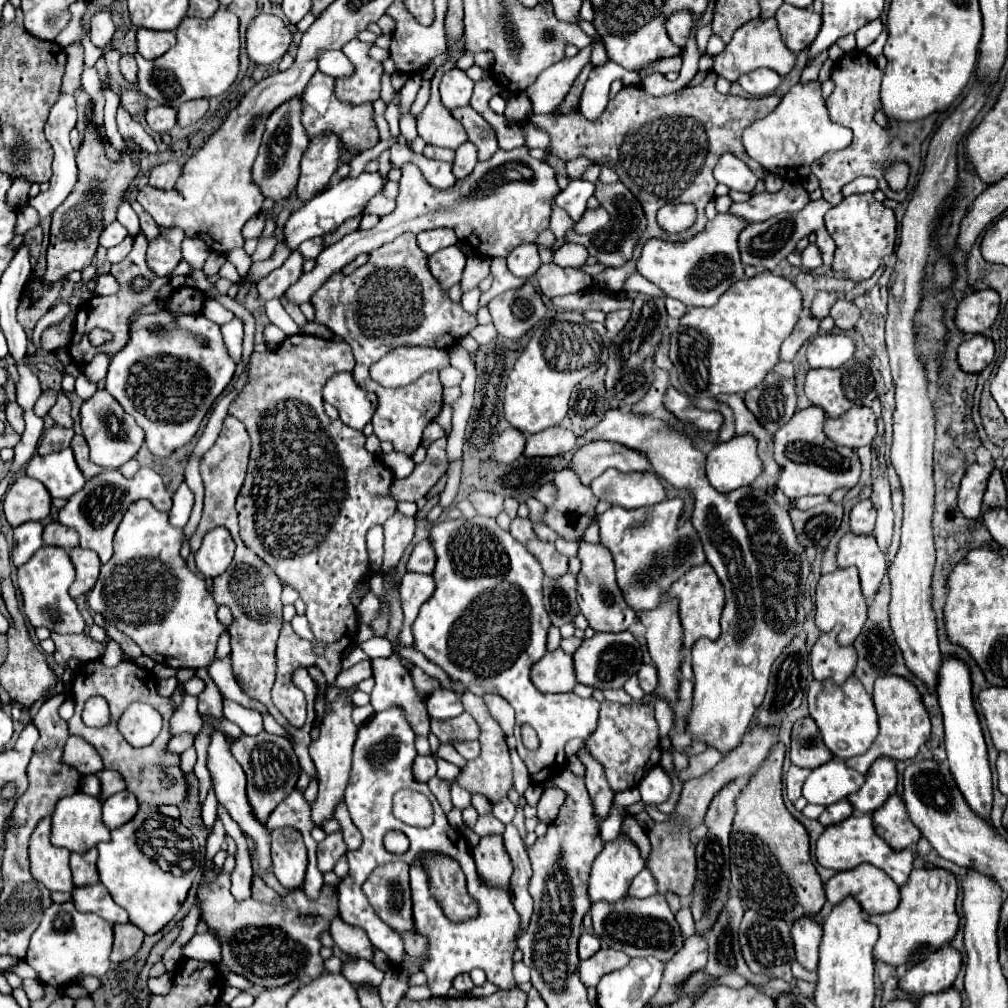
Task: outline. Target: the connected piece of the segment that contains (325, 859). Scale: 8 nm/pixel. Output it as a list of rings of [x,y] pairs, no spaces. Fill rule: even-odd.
[[[341,832],[325,836],[325,840],[319,842],[319,846],[317,846],[317,868],[319,868],[323,874],[325,874],[325,872],[331,872],[333,866],[337,864],[337,860],[339,860],[345,852],[347,852],[347,848],[345,848],[345,842],[343,842]]]

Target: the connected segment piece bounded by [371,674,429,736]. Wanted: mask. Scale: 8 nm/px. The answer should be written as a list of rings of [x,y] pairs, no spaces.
[[[373,674],[375,688],[371,692],[371,706],[375,712],[401,706],[407,712],[407,720],[417,736],[429,734],[429,716],[425,708],[425,698],[417,694],[411,676],[405,678],[383,678],[383,674]]]

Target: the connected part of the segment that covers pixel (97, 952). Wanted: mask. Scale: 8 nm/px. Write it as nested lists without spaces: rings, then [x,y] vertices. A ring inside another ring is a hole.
[[[73,902],[51,904],[43,912],[39,928],[31,936],[25,962],[39,972],[43,984],[61,988],[83,976],[101,978],[111,966],[109,962],[111,944],[113,944],[113,926],[101,916],[83,914],[75,908]]]

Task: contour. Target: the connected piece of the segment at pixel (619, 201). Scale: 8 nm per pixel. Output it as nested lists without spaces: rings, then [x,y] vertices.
[[[597,180],[595,186],[597,186],[595,198],[597,198],[597,200],[601,202],[601,206],[611,214],[611,222],[609,222],[605,228],[601,228],[601,230],[597,230],[597,232],[593,232],[593,234],[577,234],[573,228],[569,228],[567,234],[565,234],[565,242],[583,244],[583,246],[589,250],[589,254],[591,254],[591,256],[595,254],[595,258],[597,258],[601,264],[605,264],[605,266],[609,266],[609,268],[619,268],[621,264],[625,264],[625,262],[631,258],[633,248],[635,248],[639,236],[645,232],[647,220],[645,220],[645,214],[643,214],[641,204],[637,202],[637,198],[629,192],[629,188],[627,188],[625,184],[621,184],[621,182],[603,184],[601,180]]]

